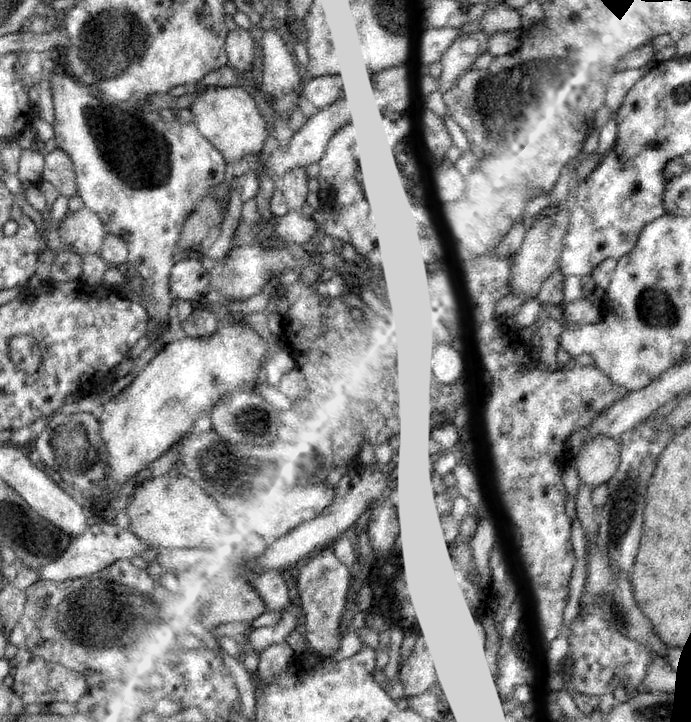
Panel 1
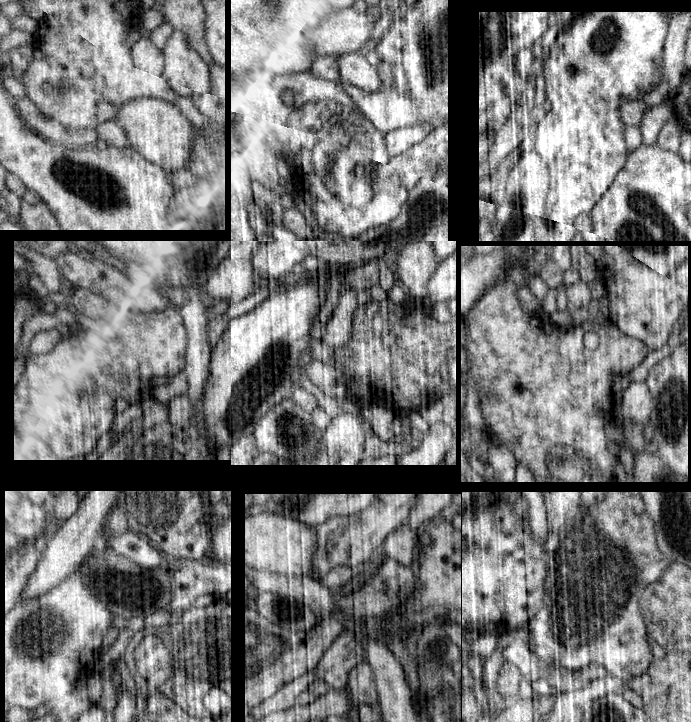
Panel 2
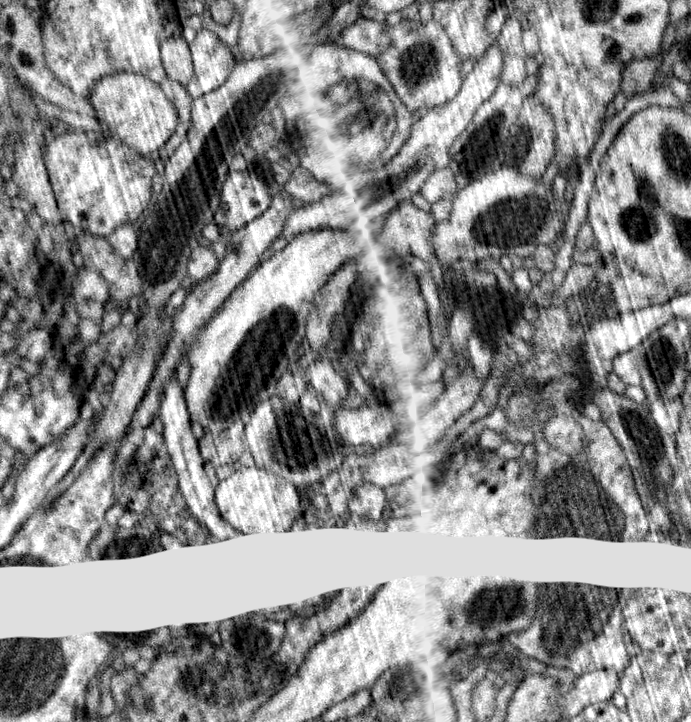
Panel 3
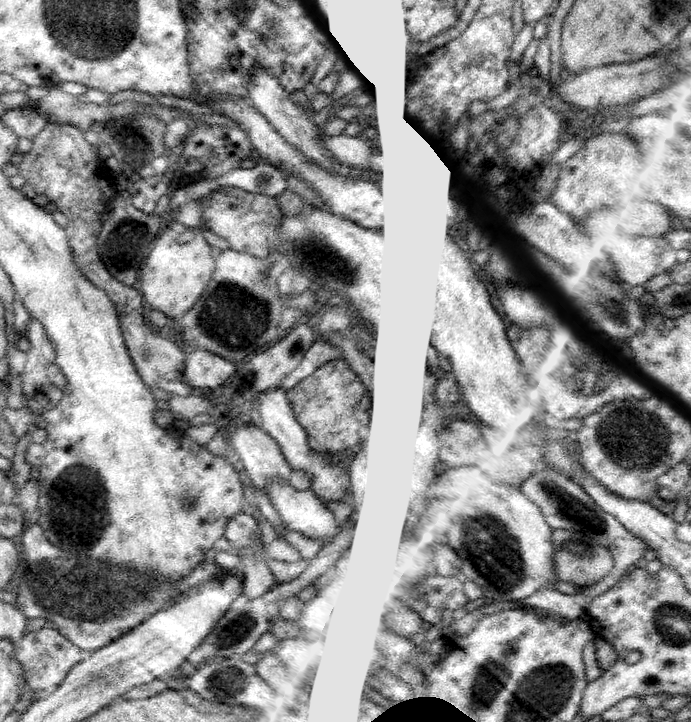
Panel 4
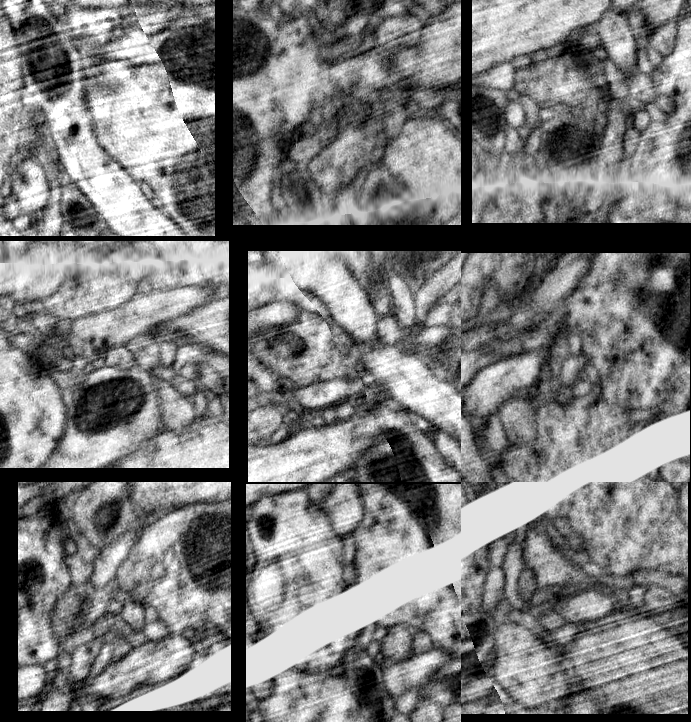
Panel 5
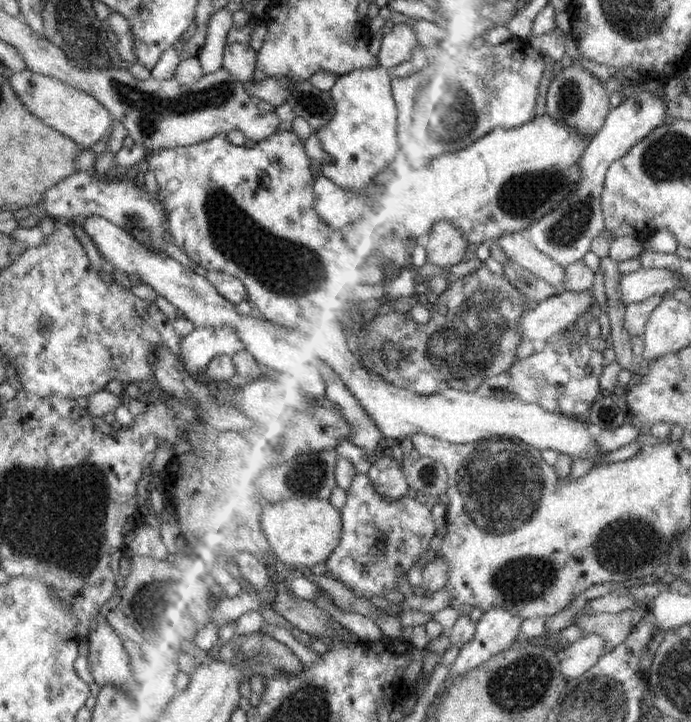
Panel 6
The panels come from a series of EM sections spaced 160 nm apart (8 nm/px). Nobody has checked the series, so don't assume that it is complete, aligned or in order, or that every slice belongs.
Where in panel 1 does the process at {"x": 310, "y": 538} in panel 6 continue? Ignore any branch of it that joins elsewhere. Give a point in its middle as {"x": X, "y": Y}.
{"x": 172, "y": 513}

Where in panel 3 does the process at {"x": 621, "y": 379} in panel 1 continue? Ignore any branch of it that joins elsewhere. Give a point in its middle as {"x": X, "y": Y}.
{"x": 657, "y": 216}

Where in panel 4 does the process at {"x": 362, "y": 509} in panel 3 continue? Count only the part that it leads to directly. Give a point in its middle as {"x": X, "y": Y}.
{"x": 202, "y": 369}

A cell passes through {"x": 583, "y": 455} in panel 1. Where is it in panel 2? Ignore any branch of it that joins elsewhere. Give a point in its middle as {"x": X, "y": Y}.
{"x": 636, "y": 405}

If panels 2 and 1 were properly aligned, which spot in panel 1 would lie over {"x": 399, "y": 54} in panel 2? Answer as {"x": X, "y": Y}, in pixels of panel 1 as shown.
{"x": 474, "y": 103}

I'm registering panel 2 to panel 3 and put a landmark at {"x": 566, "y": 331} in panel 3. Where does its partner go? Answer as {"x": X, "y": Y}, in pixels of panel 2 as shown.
{"x": 585, "y": 351}

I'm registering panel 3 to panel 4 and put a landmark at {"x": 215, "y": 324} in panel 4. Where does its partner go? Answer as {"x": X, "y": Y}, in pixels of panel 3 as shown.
{"x": 321, "y": 472}

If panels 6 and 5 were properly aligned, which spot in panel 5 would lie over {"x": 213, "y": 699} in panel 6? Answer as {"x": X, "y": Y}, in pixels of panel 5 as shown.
{"x": 554, "y": 8}

